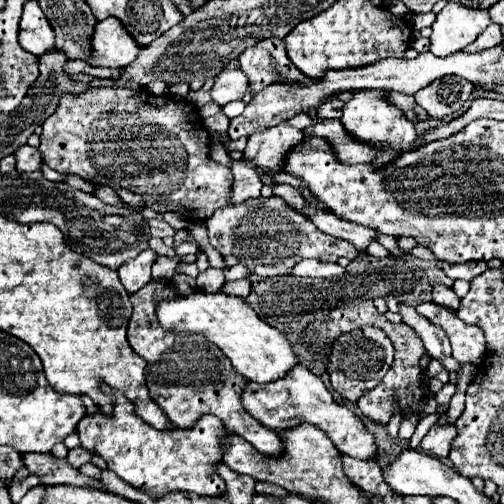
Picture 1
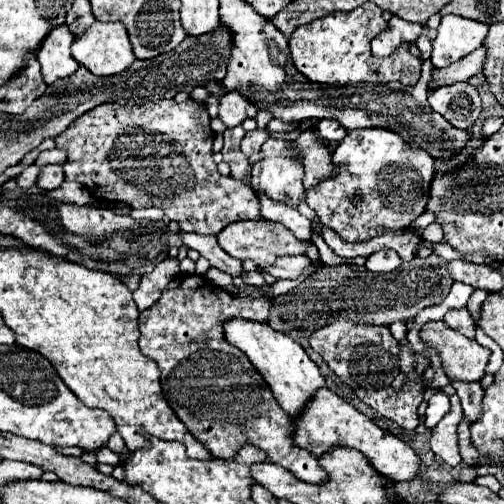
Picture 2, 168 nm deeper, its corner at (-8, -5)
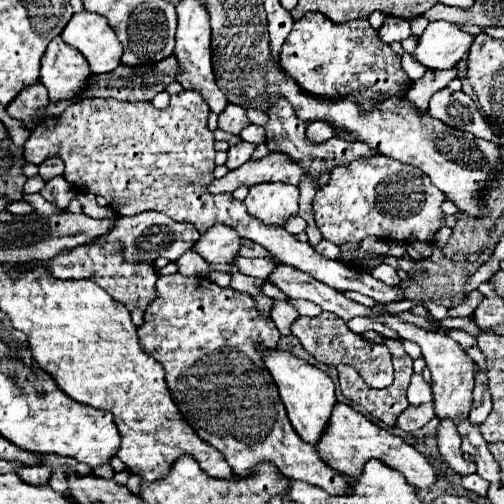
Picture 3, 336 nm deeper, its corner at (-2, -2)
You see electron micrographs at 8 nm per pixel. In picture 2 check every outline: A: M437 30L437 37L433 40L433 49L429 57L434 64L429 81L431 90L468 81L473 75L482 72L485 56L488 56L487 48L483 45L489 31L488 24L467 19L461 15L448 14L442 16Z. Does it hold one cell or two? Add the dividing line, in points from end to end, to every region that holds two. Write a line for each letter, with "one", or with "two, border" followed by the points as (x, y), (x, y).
A: two, border (482, 45), (447, 66), (434, 68)

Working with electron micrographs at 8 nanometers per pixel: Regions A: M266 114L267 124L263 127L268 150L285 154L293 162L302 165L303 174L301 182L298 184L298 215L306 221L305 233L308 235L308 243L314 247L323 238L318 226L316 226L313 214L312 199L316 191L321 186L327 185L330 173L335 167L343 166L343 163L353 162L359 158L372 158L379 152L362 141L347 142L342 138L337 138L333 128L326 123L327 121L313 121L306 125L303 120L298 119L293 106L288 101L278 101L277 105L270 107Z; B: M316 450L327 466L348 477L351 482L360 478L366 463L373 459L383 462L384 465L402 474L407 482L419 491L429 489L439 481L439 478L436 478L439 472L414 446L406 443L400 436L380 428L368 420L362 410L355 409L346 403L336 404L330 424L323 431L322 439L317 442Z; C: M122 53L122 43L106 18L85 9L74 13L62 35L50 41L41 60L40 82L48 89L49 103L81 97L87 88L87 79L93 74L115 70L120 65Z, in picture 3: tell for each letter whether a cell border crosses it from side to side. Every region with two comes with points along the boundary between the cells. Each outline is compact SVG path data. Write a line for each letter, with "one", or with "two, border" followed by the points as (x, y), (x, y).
A: two, border (307, 125), (305, 127), (305, 135), (312, 142), (323, 142), (334, 136)
B: one
C: two, border (61, 36), (64, 42), (82, 55), (93, 73)

